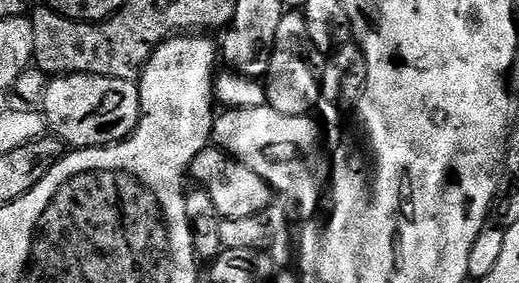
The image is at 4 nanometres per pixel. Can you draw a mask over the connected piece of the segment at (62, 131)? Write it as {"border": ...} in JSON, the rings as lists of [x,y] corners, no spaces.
{"border":[[[57,75],[45,88],[43,112],[48,132],[70,150],[117,145],[126,141],[141,121],[141,86],[137,81],[103,75]]]}

